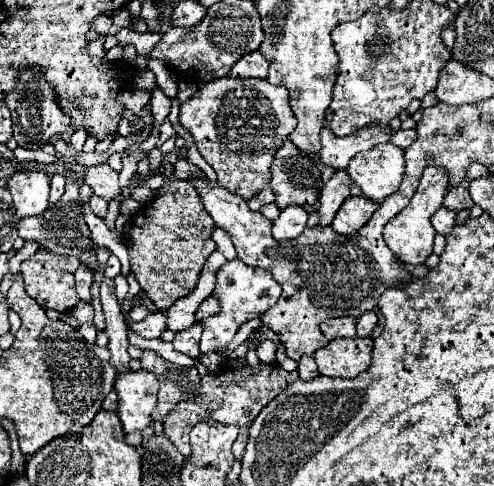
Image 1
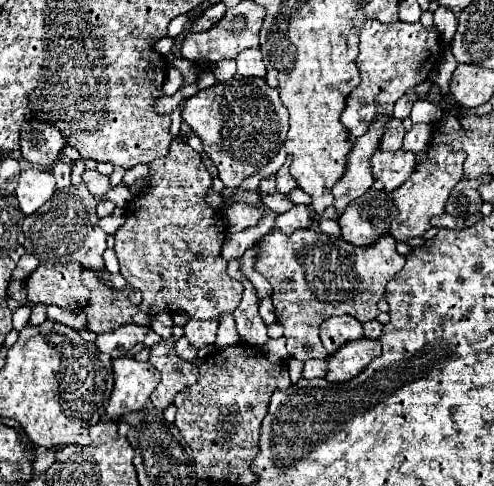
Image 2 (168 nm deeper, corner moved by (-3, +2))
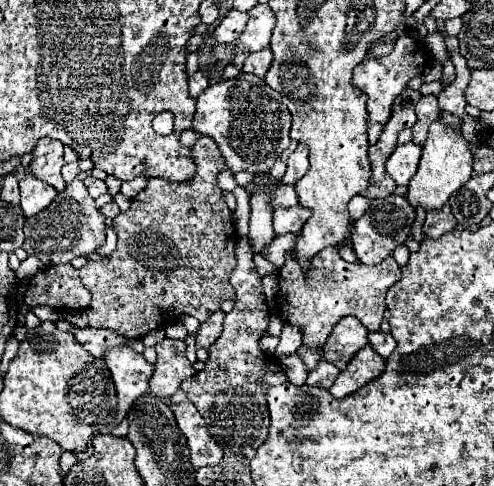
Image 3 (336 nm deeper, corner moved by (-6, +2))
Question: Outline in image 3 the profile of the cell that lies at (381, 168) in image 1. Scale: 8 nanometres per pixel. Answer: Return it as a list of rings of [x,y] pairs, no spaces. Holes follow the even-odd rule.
[[[405,144],[397,146],[395,152],[387,160],[387,172],[395,180],[395,184],[409,184],[409,180],[415,176],[417,166],[421,158],[421,146],[419,144]]]

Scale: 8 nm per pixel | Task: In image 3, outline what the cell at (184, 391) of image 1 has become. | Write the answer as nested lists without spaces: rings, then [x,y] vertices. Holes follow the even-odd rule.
[[[163,338],[155,346],[155,350],[157,350],[157,362],[155,372],[149,380],[149,388],[157,398],[169,400],[177,392],[181,382],[191,378],[195,370],[185,356],[187,346],[183,340]]]

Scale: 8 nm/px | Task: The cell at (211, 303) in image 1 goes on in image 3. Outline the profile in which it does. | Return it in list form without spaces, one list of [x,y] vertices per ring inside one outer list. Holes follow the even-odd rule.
[[[201,136],[195,142],[193,158],[197,164],[197,176],[191,182],[171,184],[163,182],[163,178],[149,178],[147,188],[131,200],[131,208],[113,218],[117,248],[109,254],[109,260],[103,264],[87,262],[79,268],[79,278],[93,296],[87,308],[89,324],[93,328],[115,330],[125,338],[143,338],[147,332],[165,328],[187,314],[205,322],[221,308],[223,300],[235,298],[229,274],[237,266],[235,242],[239,236],[233,226],[233,214],[223,200],[223,190],[217,186],[217,174],[227,170],[227,164],[215,140],[209,136]]]

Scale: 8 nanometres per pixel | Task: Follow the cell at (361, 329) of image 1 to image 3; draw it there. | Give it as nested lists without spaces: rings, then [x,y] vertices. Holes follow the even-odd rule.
[[[371,332],[369,334],[369,346],[383,358],[387,358],[395,348],[395,338],[385,332]]]

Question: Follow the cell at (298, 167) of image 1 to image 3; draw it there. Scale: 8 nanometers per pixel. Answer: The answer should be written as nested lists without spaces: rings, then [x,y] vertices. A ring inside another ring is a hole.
[[[299,144],[297,150],[287,160],[287,172],[281,178],[283,184],[295,184],[299,178],[303,178],[309,170],[309,148],[305,144]]]

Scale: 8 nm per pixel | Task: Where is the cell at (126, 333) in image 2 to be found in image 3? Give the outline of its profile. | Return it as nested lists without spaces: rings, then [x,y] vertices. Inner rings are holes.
[[[73,328],[69,330],[75,340],[93,356],[103,356],[103,352],[111,346],[125,346],[127,338],[115,334],[113,330],[97,330],[97,328]]]

